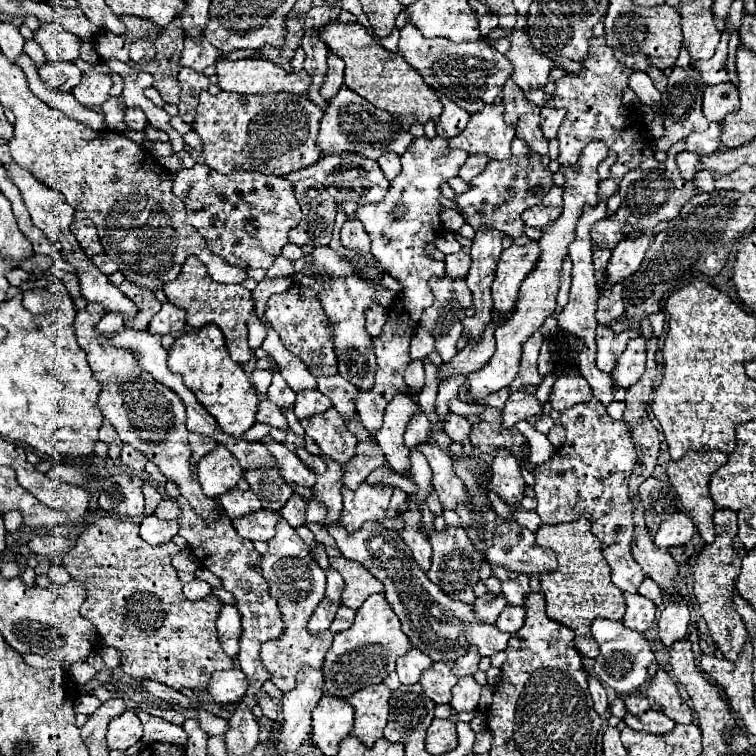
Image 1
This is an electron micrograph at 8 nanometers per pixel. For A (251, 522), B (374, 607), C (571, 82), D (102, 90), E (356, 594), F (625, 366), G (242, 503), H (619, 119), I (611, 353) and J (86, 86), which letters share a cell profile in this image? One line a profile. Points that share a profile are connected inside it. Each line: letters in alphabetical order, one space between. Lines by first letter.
A
B
C H
D J
E
F
G
I

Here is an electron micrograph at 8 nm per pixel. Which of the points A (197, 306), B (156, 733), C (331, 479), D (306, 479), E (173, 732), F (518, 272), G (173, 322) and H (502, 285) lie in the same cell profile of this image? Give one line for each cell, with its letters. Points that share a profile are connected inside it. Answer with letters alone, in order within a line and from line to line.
A
B E
C
D
F H
G

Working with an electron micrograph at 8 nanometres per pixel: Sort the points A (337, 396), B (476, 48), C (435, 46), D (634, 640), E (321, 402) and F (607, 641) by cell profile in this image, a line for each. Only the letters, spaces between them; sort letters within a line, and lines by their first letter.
A
B C
D F
E

